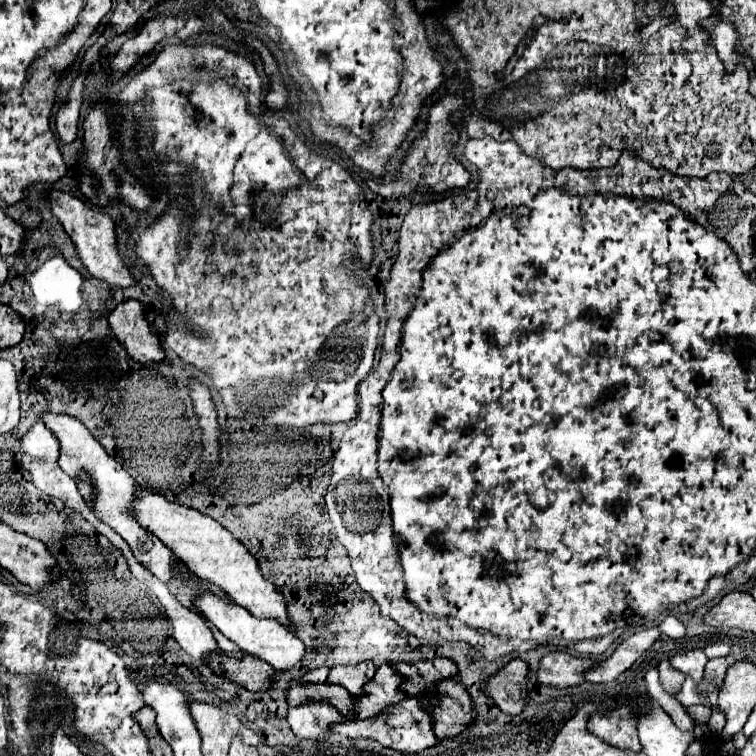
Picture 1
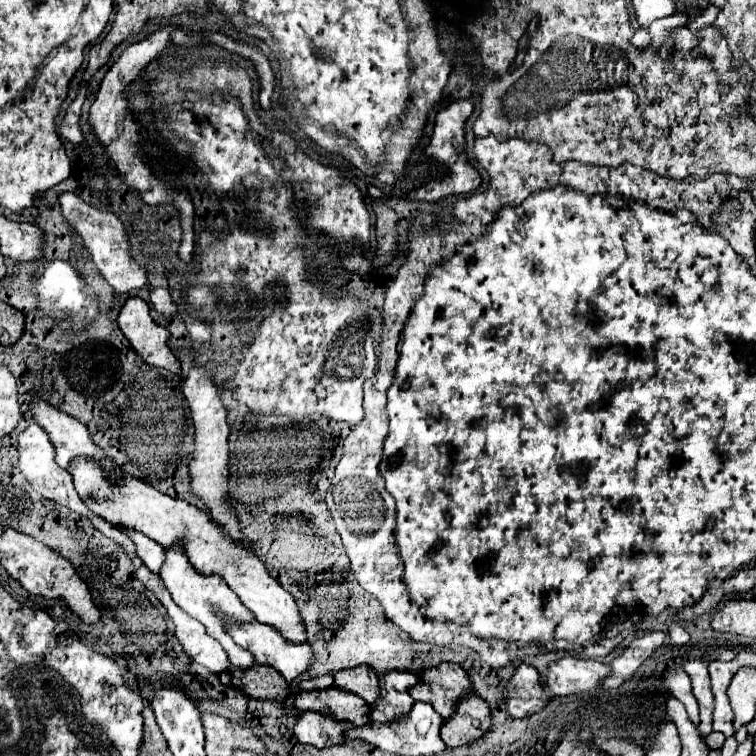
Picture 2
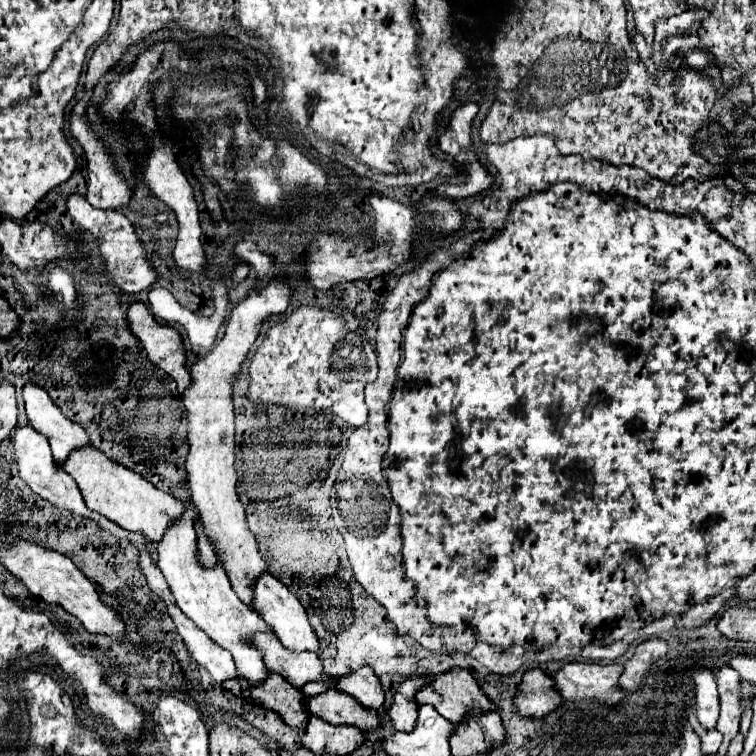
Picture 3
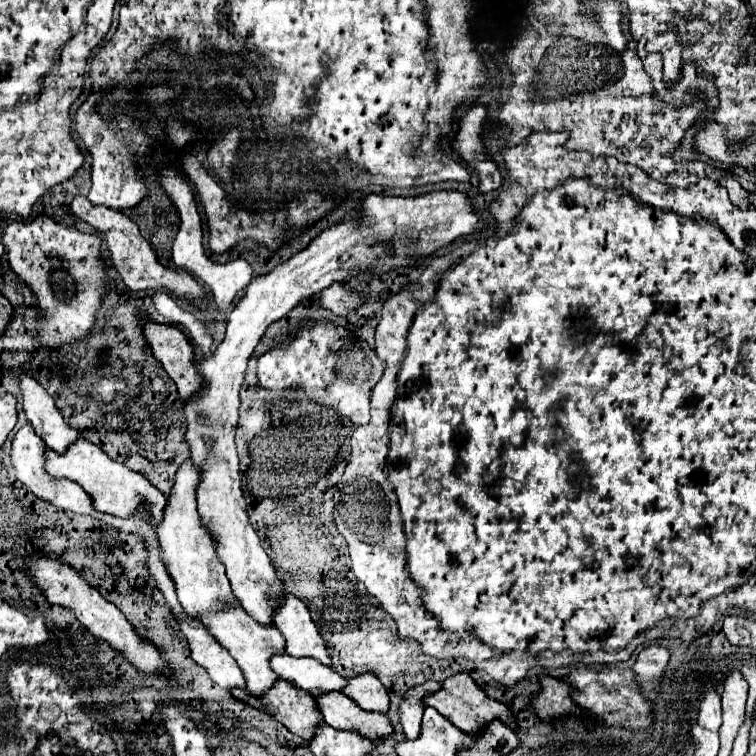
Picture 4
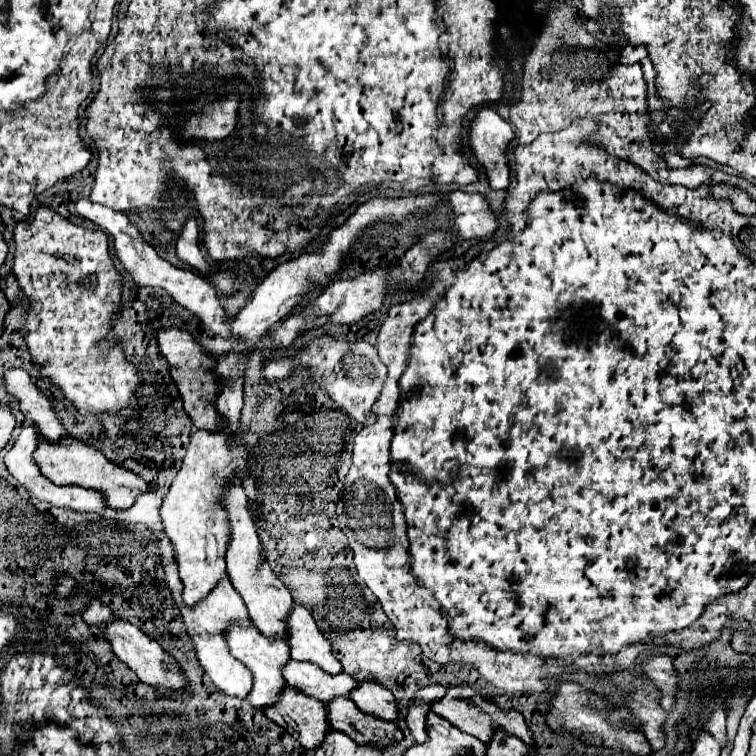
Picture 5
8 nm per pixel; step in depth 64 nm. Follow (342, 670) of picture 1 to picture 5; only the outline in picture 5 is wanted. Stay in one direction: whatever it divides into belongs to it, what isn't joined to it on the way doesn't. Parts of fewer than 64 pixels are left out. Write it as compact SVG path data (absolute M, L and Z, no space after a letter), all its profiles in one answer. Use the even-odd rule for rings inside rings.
M362 680L350 692L350 698L364 714L380 716L382 720L388 720L388 722L396 720L396 700L392 692L382 684L376 684L372 680Z

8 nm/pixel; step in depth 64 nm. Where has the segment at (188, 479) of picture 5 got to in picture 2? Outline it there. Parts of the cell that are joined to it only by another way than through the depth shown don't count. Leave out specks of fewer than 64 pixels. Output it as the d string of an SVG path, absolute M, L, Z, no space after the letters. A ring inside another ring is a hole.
M174 546L174 548L166 550L166 560L164 560L164 566L162 566L162 570L160 570L160 578L162 578L162 582L166 584L168 592L172 594L172 600L174 600L184 612L188 612L192 618L196 618L198 622L202 622L202 624L206 626L206 632L222 644L222 648L226 650L228 660L232 662L232 666L236 666L236 668L250 668L252 664L256 664L254 658L252 658L252 654L246 652L244 648L240 648L240 646L224 632L222 622L220 622L220 620L214 616L214 612L212 612L214 608L218 608L218 610L222 610L224 614L228 614L234 622L254 620L254 614L252 614L248 608L242 606L242 602L240 602L240 600L236 598L236 594L226 586L226 582L220 580L220 576L200 576L196 570L192 570L192 566L190 566L188 558L184 556L184 552L180 550L180 546Z

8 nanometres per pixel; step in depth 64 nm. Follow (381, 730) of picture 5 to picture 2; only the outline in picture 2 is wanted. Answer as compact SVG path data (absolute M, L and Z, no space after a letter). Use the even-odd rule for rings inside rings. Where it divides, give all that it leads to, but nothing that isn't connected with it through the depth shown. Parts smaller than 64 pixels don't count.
M324 688L312 692L298 692L294 696L296 710L316 710L332 714L334 718L348 720L354 726L364 726L368 720L368 704L360 700L352 692L344 692L342 688Z

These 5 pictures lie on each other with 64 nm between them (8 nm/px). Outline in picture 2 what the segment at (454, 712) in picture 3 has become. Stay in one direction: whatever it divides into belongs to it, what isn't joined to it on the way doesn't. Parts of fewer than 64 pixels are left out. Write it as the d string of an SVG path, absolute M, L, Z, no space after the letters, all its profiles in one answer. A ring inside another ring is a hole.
M442 662L438 666L420 670L416 676L420 676L420 680L414 688L410 688L410 696L414 700L430 702L432 708L444 718L452 714L460 696L470 690L468 674L452 662Z

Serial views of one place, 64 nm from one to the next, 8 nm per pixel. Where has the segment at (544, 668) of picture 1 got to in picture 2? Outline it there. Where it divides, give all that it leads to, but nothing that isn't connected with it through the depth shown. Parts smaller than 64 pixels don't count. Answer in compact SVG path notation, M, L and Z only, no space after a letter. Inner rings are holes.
M564 656L548 664L546 690L556 696L584 694L598 686L602 678L610 674L610 666L596 660L582 660Z

